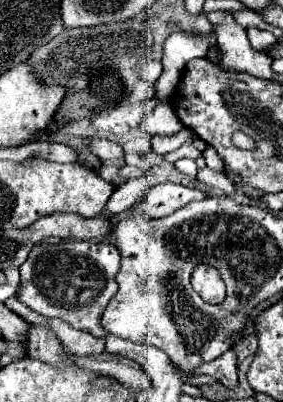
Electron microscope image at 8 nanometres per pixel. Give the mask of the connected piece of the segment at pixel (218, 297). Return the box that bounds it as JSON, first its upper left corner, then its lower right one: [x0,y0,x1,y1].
[191,266,225,304]

